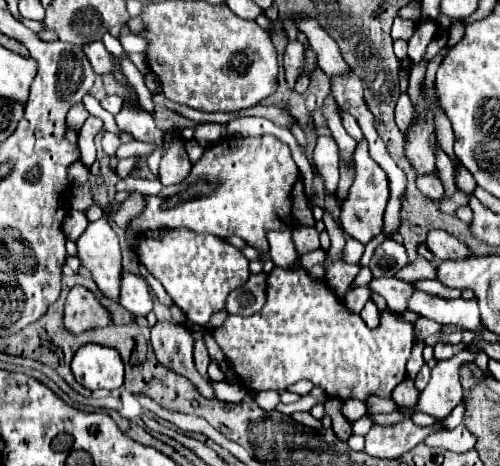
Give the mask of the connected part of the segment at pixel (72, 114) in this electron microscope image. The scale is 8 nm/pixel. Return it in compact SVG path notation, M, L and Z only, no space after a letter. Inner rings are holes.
M77 104L77 106L73 106L71 110L69 110L69 114L67 114L67 126L77 126L77 130L83 126L83 122L87 120L87 110L83 108L83 104Z

